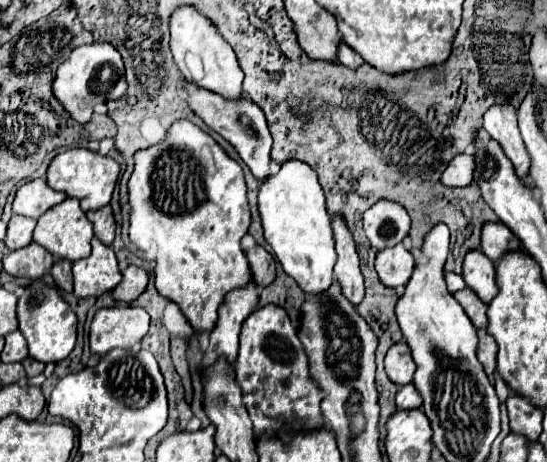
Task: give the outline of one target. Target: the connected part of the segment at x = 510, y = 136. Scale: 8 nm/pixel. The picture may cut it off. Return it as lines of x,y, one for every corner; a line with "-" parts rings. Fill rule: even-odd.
504,102
504,104
490,106
486,110
486,114
484,114
484,130
494,140
500,142
500,146
506,152
506,156
512,160
516,172
520,174
520,178
526,180
530,160
528,160
528,152
526,152
524,142
522,142
520,132
518,132
516,110
512,108
512,104

